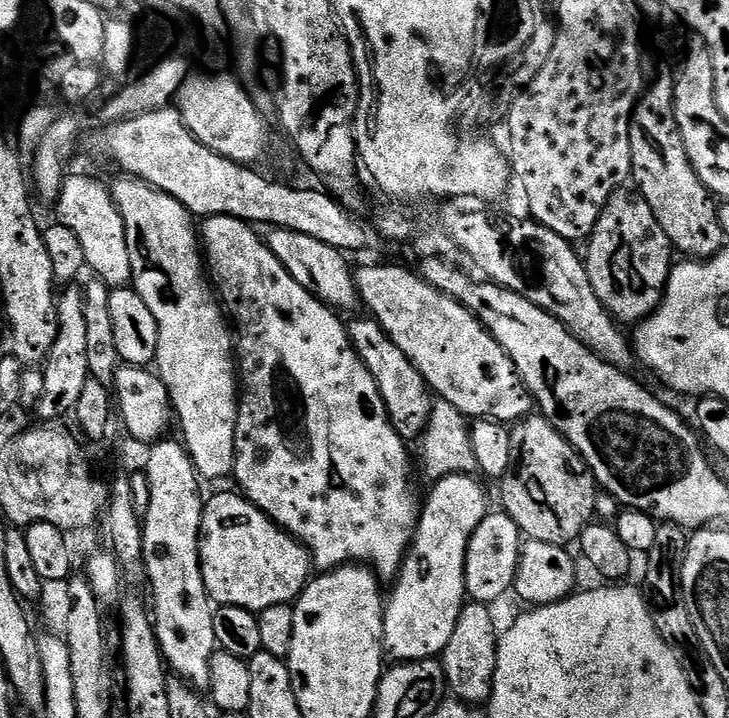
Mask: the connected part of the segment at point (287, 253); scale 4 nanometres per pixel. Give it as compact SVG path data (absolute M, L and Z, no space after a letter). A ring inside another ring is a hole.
M272 228L266 236L268 249L282 262L282 266L302 286L317 296L322 303L337 313L352 312L361 307L360 291L356 289L356 277L353 265L348 265L349 257L339 252L334 246L326 246L326 242L318 242L318 238L310 238L310 234L291 232L289 228Z

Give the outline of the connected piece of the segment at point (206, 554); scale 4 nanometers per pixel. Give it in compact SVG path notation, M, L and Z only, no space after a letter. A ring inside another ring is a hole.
M239 491L209 495L200 527L200 565L208 595L217 605L238 606L259 614L270 606L292 604L308 585L314 565L308 549L279 528Z

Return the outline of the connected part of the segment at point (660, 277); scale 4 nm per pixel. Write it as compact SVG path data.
M628 191L615 192L606 202L586 241L586 267L590 286L594 286L594 294L598 294L605 310L617 321L632 326L660 305L674 267L674 249L643 196Z

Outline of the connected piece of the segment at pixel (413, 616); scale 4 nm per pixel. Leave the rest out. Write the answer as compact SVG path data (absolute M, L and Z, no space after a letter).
M454 473L431 485L432 493L423 501L412 547L395 581L396 589L384 606L384 647L389 661L439 657L454 635L458 614L462 614L468 596L466 550L470 538L474 538L474 530L482 526L490 511L488 492L479 482L475 475Z

